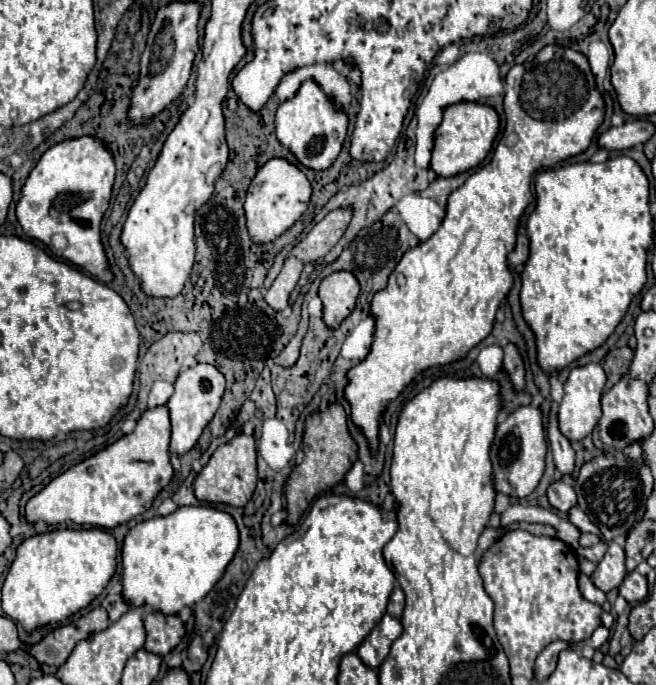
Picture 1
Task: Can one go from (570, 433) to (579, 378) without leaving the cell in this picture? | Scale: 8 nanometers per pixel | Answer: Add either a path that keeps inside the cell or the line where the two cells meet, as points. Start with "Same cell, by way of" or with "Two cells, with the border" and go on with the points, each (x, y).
Same cell, by way of (577, 407)

